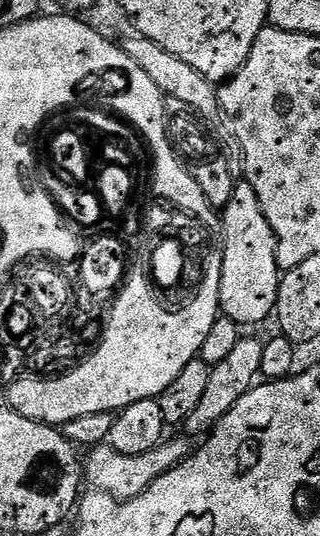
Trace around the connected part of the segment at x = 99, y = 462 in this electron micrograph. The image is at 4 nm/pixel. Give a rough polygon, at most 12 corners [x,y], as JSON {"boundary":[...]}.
{"boundary":[[165,439],[142,455],[107,444],[84,462],[89,487],[120,503],[195,455],[197,439]]}

